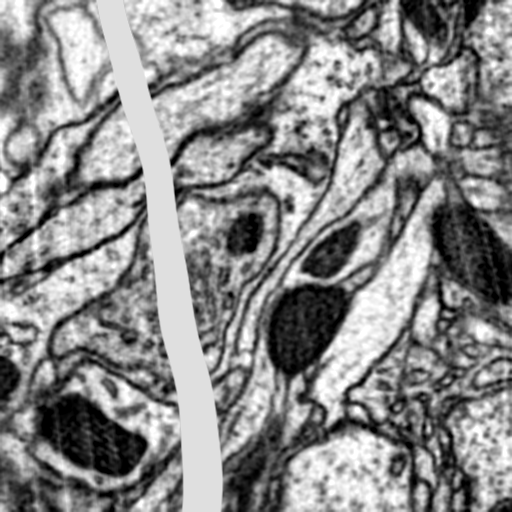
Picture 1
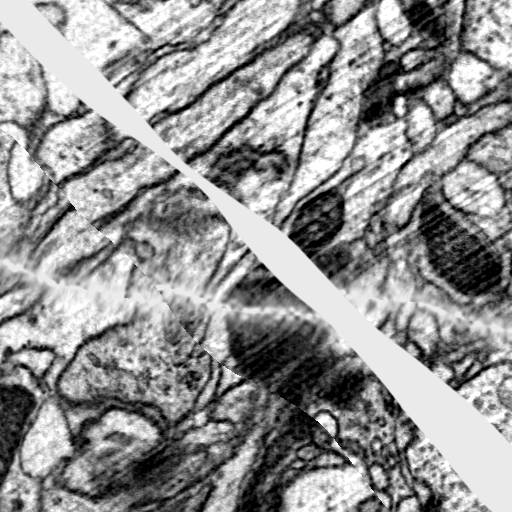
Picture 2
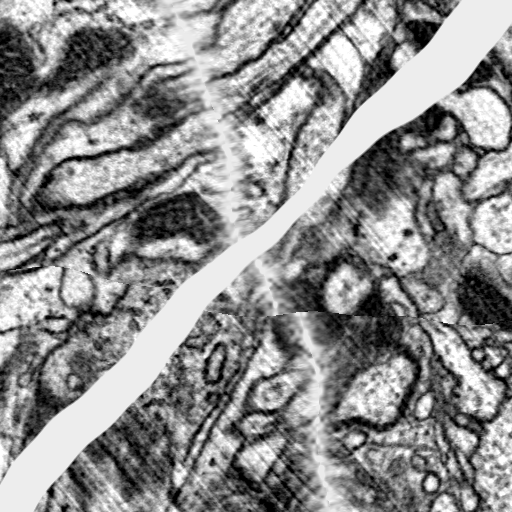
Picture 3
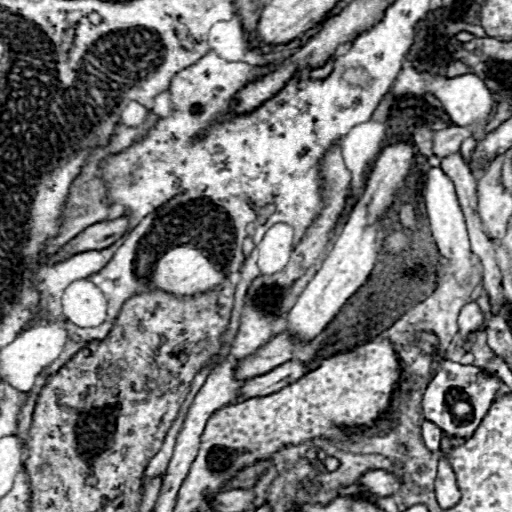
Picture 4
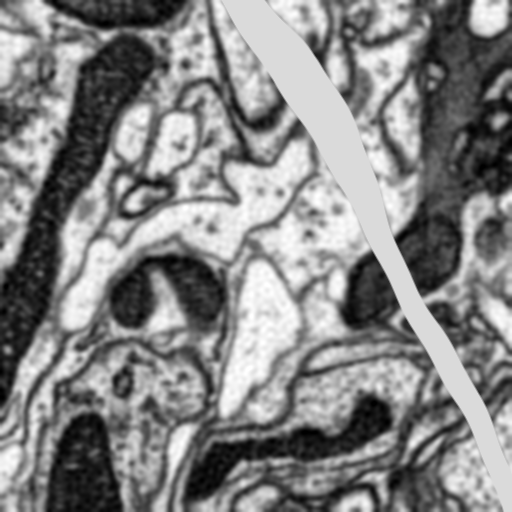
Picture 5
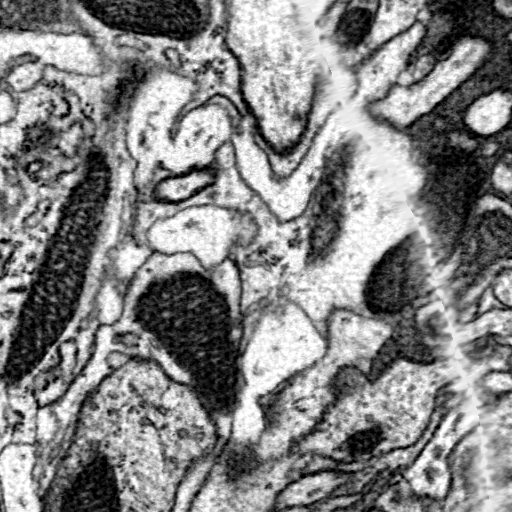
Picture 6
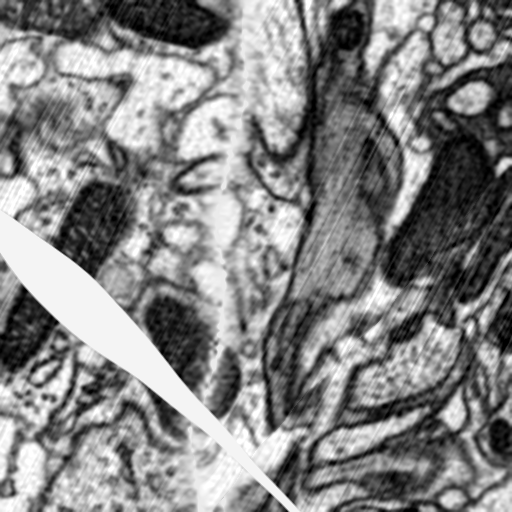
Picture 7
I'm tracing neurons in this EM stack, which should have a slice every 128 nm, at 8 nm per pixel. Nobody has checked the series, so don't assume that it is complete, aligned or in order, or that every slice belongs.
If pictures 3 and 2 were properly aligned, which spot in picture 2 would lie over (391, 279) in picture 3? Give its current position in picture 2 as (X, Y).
(381, 251)

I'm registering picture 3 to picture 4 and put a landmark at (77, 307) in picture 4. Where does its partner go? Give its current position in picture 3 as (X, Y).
(72, 299)

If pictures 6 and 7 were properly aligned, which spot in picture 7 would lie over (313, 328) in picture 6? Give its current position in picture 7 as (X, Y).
(314, 308)

